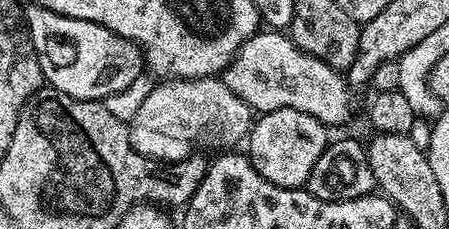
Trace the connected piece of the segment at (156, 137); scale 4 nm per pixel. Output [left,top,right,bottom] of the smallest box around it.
[128,78,252,160]

